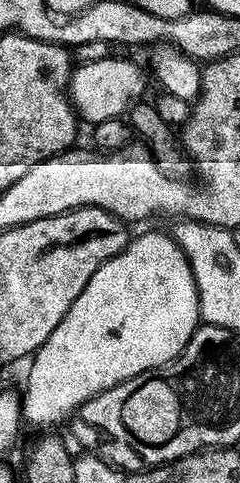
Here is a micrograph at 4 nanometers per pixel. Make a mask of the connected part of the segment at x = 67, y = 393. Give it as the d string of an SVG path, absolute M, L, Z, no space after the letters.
M142 232L133 237L128 247L120 250L120 254L116 254L116 258L108 258L108 262L104 262L96 270L96 274L92 274L92 278L88 278L88 286L84 286L84 290L80 290L80 298L76 298L76 302L72 302L72 306L68 310L68 314L64 314L64 318L60 322L60 326L56 326L56 330L52 330L52 334L48 338L48 342L44 342L34 353L29 361L30 373L26 376L26 392L22 396L22 419L27 425L30 424L34 428L42 428L38 430L50 430L53 424L62 424L71 419L82 407L84 402L91 400L93 396L98 396L104 390L108 390L112 386L122 384L126 380L136 378L136 374L144 374L153 368L162 368L166 364L173 362L179 354L188 346L188 342L192 338L192 334L200 326L200 317L198 314L198 287L194 281L194 275L190 269L188 258L184 254L184 250L180 250L180 246L176 243L173 235L162 232Z

